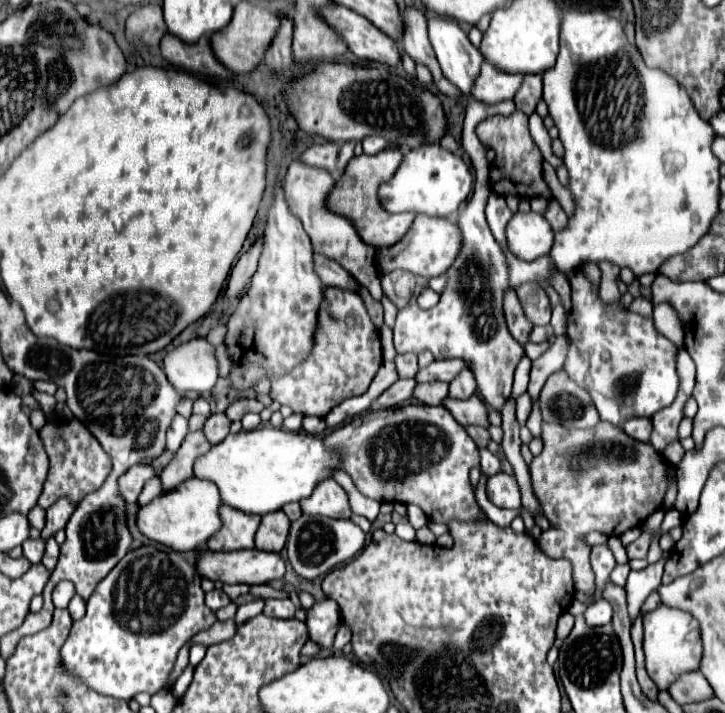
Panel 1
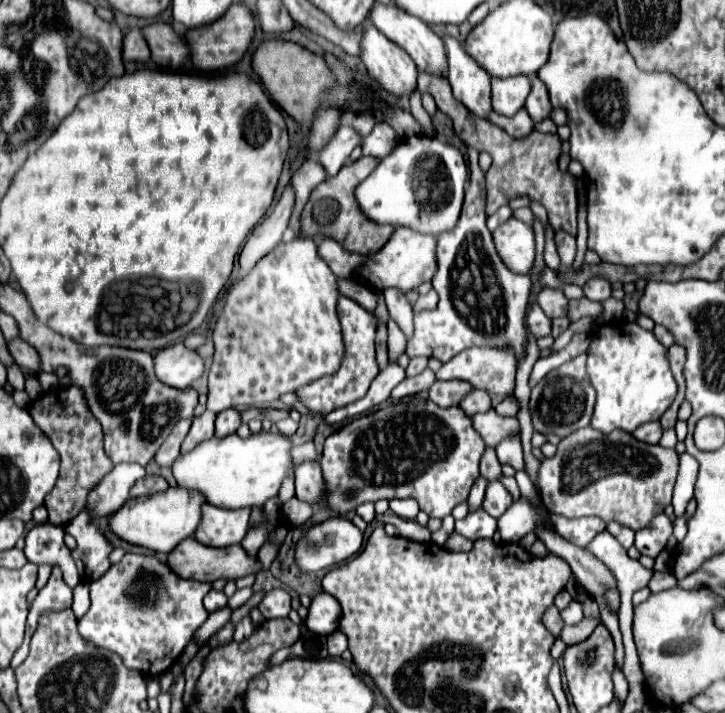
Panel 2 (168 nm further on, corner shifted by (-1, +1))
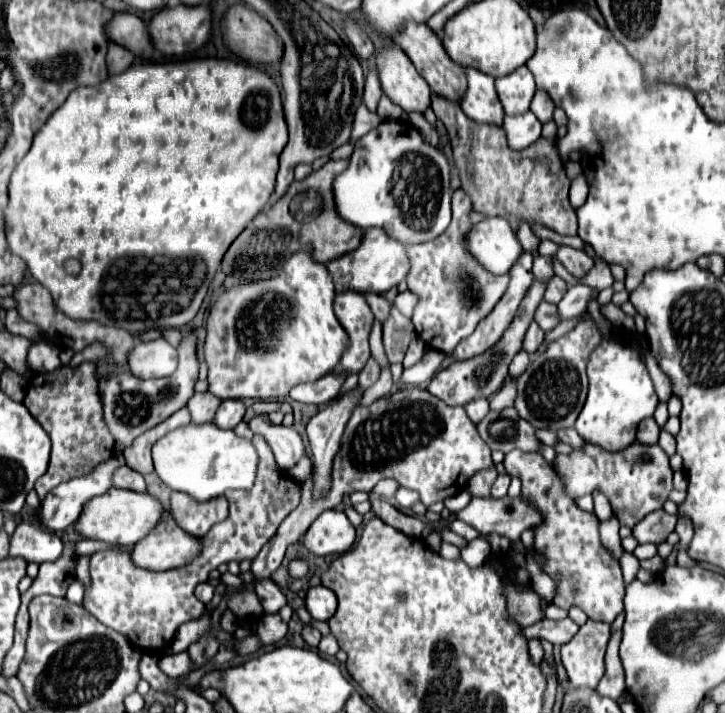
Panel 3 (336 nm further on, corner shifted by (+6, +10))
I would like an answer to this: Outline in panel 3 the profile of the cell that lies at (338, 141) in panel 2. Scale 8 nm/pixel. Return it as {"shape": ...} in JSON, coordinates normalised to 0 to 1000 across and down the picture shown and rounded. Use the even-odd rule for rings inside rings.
{"shape":[[[495,149],[492,160],[490,160],[490,171],[487,171],[487,188],[484,196],[498,194],[498,188],[506,188],[509,182],[514,182],[514,177],[523,177],[528,168],[520,163],[520,157],[506,154],[506,149]]]}

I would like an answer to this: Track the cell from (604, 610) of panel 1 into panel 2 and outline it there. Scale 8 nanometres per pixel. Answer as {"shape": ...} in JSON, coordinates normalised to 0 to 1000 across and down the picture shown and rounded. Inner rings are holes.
{"shape":[[[806,865],[800,874],[794,877],[783,877],[778,879],[772,896],[781,902],[781,905],[789,905],[789,902],[800,902],[806,899],[830,871],[828,868],[819,868],[819,865]]]}

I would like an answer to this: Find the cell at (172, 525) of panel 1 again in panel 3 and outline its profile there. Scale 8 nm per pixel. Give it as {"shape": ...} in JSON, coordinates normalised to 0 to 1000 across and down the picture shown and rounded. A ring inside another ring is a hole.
{"shape":[[[150,684],[150,690],[137,693],[134,698],[126,698],[117,712],[112,715],[103,738],[103,746],[112,755],[123,757],[142,757],[150,763],[161,763],[170,769],[186,766],[206,743],[222,729],[222,707],[217,698],[208,698],[203,690],[181,690],[181,687],[164,687],[164,684]]]}

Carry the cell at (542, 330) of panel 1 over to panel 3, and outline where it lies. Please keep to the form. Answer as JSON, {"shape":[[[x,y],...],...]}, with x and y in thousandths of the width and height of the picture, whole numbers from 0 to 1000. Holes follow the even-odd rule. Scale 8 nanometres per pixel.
{"shape":[[[793,398],[785,404],[785,410],[779,412],[779,418],[768,426],[771,432],[771,440],[774,446],[790,446],[790,443],[799,443],[810,435],[810,426],[823,418],[823,404],[815,404],[815,401],[807,401],[807,398]]]}

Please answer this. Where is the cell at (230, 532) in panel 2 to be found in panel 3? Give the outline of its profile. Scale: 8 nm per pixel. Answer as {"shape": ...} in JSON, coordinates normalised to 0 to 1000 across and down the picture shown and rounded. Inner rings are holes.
{"shape":[[[236,690],[233,707],[244,738],[272,755],[283,752],[294,735],[310,729],[316,721],[316,707],[310,704],[310,696],[299,696],[286,704],[272,704],[263,696],[255,696],[252,690]]]}

